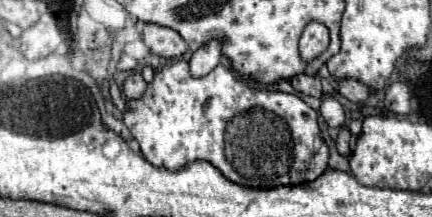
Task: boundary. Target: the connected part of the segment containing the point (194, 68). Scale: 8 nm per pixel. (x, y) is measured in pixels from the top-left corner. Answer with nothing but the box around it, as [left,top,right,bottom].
[189,40,223,76]

